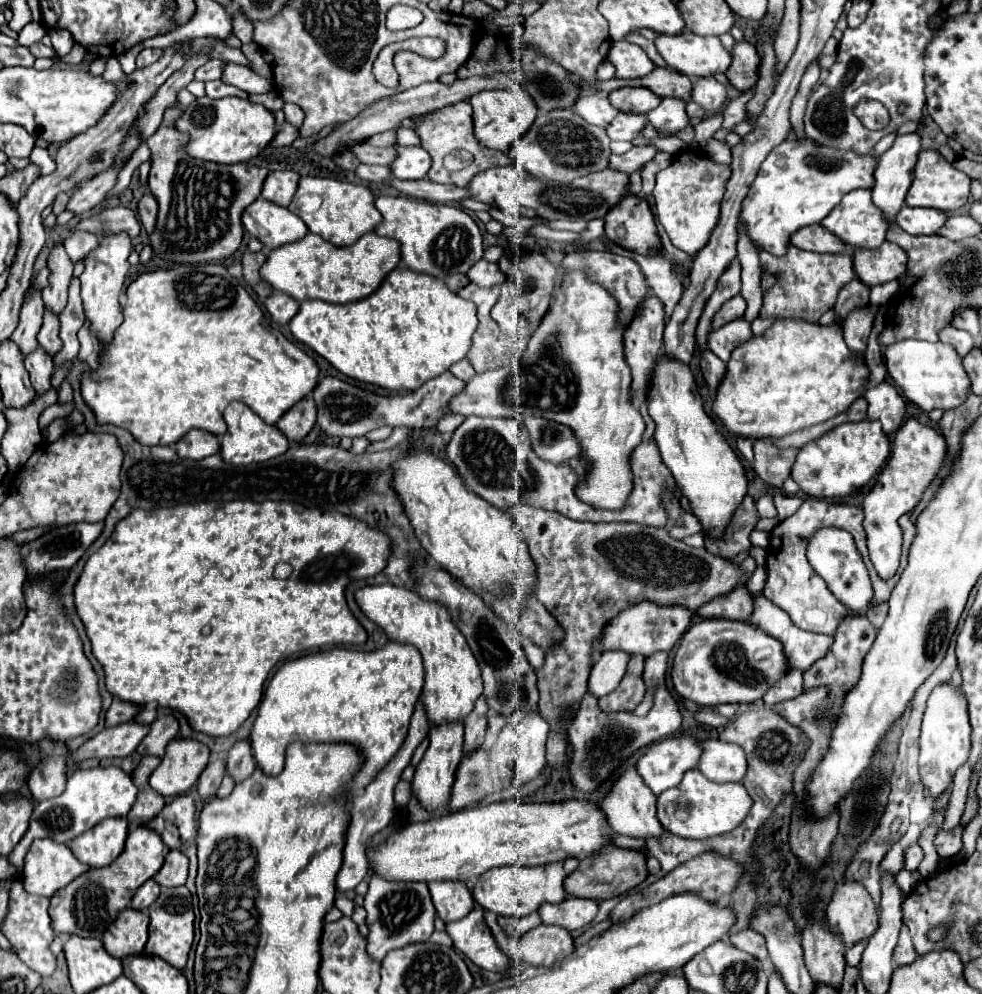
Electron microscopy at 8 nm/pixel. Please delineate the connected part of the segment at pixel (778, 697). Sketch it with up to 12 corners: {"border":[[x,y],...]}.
{"border":[[790,667],[768,693],[764,705],[776,705],[804,693],[802,671]]}

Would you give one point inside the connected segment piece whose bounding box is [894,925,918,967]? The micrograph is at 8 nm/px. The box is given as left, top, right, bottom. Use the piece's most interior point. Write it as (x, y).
(904, 954)

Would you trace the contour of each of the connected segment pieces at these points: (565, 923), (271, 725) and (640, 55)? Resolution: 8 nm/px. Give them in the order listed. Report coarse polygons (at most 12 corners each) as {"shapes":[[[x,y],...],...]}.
{"shapes":[[[578,897],[544,903],[544,925],[568,931],[590,925],[598,903]],[[422,653],[286,661],[250,733],[278,775],[292,741],[352,743],[364,789],[402,745]],[[612,43],[616,79],[640,79],[656,65],[634,43]]]}

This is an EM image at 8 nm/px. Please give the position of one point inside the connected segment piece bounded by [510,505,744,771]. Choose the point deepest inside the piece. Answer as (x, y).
(586, 573)

